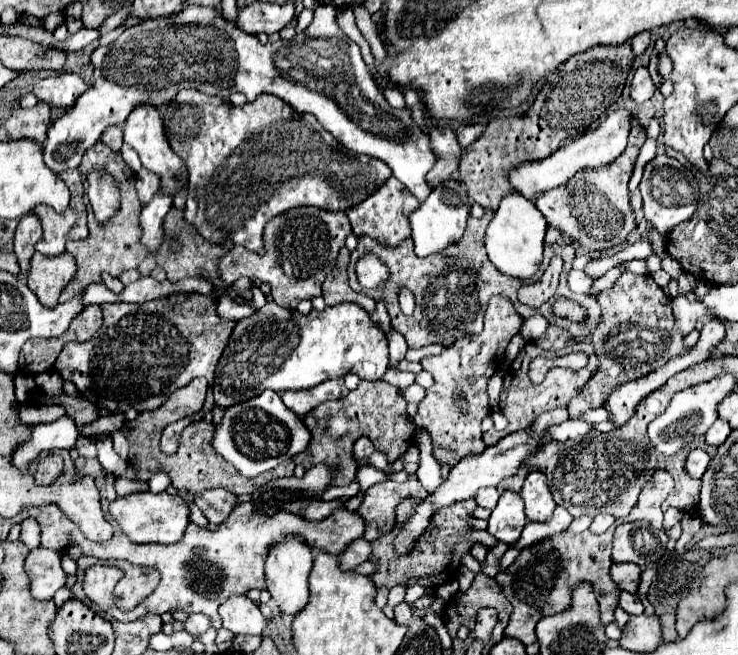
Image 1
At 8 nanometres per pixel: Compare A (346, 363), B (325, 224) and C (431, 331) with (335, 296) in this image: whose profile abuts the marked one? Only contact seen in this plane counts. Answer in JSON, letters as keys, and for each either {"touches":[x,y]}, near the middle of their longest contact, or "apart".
{"A":{"touches":[353,303]},"B":{"touches":[331,270]},"C":{"touches":[350,285]}}

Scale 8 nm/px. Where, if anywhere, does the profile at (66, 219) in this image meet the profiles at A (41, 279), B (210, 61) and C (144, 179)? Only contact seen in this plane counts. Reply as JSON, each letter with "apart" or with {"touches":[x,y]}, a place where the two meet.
{"A":{"touches":[49,256]},"B":{"touches":[68,168]},"C":"apart"}

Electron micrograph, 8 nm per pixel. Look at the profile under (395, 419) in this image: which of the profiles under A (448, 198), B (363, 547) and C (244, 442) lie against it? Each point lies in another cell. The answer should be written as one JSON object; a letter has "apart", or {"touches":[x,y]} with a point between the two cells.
{"A":"apart","B":"apart","C":{"touches":[309,440]}}

